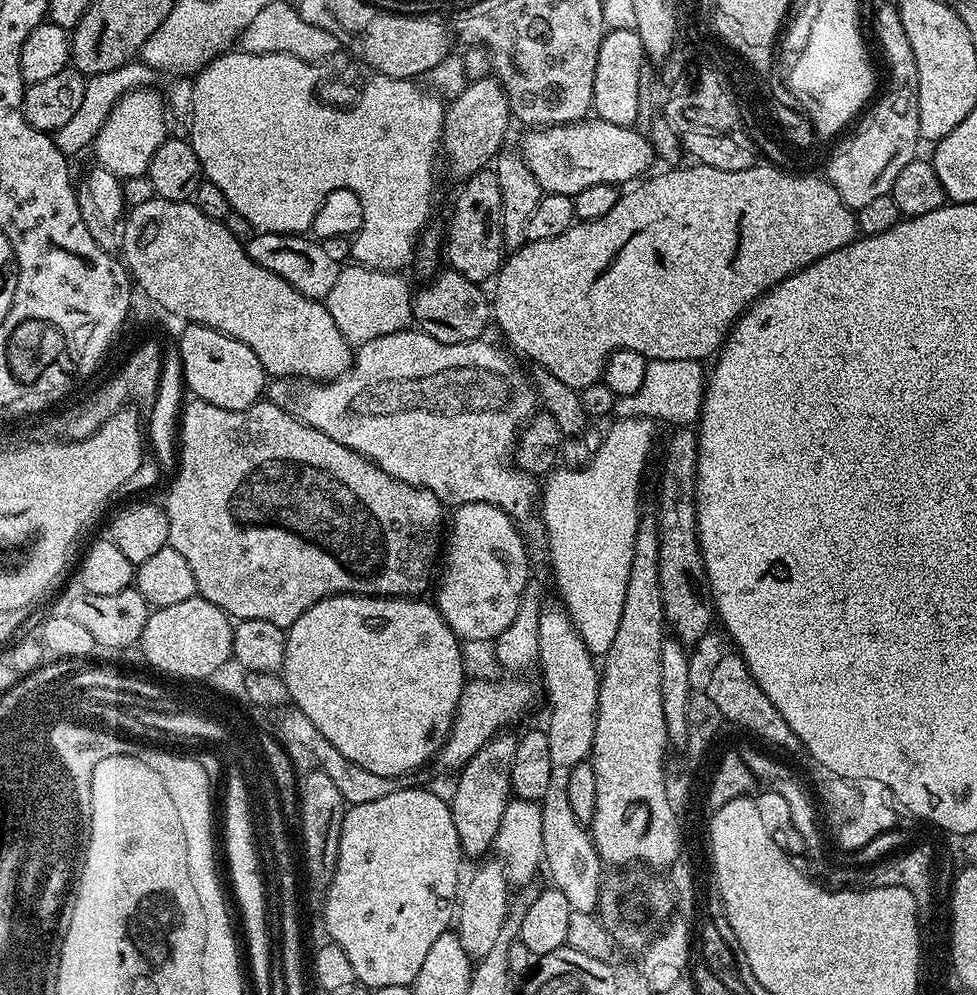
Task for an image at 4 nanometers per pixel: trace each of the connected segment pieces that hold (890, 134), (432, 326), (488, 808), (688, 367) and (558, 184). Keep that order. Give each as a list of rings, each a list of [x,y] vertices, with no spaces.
[[[888,12],[888,16],[884,16],[884,28],[880,28],[874,36],[884,51],[892,89],[880,101],[877,99],[855,121],[854,127],[843,137],[845,140],[833,150],[832,157],[828,160],[828,172],[826,171],[826,178],[832,183],[834,190],[838,190],[842,202],[846,202],[846,206],[853,210],[891,193],[894,178],[902,174],[910,161],[917,159],[916,143],[921,143],[922,140],[916,93],[918,62],[914,62],[914,50],[910,50],[910,38],[906,38],[906,30],[902,30],[900,16],[892,16],[892,12]]]
[[[453,270],[437,271],[432,285],[424,293],[417,295],[412,301],[412,318],[418,325],[419,331],[425,332],[443,344],[469,344],[472,340],[479,340],[485,334],[484,327],[490,324],[490,300],[484,297],[484,288],[468,280],[462,274]]]
[[[501,734],[486,742],[486,746],[482,746],[482,750],[478,750],[478,754],[470,757],[459,769],[460,781],[450,795],[450,807],[454,830],[458,830],[460,850],[465,857],[480,856],[495,845],[498,826],[510,799],[512,763],[517,742],[515,735],[508,735],[512,734]]]
[[[692,359],[648,361],[642,386],[632,395],[619,397],[613,403],[617,419],[646,416],[658,422],[672,422],[673,427],[689,427],[699,421],[706,372],[703,365]]]
[[[585,118],[577,120],[574,124],[536,126],[525,131],[528,133],[520,140],[518,155],[530,170],[530,174],[534,174],[541,193],[553,192],[575,198],[588,187],[599,184],[621,186],[620,184],[627,185],[629,182],[639,181],[649,171],[647,168],[651,166],[652,160],[654,161],[652,142],[643,131],[636,131],[635,127],[614,126],[614,122],[606,122],[599,118]]]

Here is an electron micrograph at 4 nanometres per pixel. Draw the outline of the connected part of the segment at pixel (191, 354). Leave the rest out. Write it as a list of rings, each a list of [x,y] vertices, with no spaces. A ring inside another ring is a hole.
[[[188,324],[185,329],[185,332],[178,336],[181,366],[184,368],[184,384],[189,393],[192,391],[191,395],[195,399],[205,400],[226,410],[246,410],[265,395],[266,373],[262,362],[258,362],[258,356],[254,354],[254,350],[250,350],[250,346],[201,324]]]

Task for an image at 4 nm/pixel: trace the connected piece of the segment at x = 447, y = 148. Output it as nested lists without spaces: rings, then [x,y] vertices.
[[[495,78],[471,81],[447,105],[444,113],[443,155],[448,155],[448,168],[456,176],[469,178],[487,169],[505,147],[504,135],[508,132],[510,109],[508,95]]]

